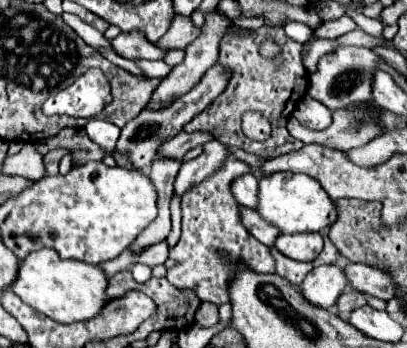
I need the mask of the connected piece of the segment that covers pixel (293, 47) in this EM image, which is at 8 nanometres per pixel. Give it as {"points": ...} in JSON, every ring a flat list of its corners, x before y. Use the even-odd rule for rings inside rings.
{"points":[[262,25,258,31,254,31,252,37,234,37,226,35,220,41,220,53,218,53,218,63,226,65,232,71,232,77,220,93,220,97,208,107,206,111,200,113,200,119,192,119,188,125,184,125,184,131,212,131,216,133,216,139,244,149,246,153,258,155,262,159,272,159,290,151,298,151,302,147,300,141,290,137,286,131,286,121,292,115,294,107,300,103,300,99,306,95,308,87,308,75,306,69,300,61,300,49,302,45,296,41,290,41,282,29,276,29,272,25],[262,37,270,37,274,41,280,41,280,53,272,59,260,57,260,45],[246,111,258,111,262,113,270,125,272,125,272,135,266,141,252,141,242,133,242,115]]}

